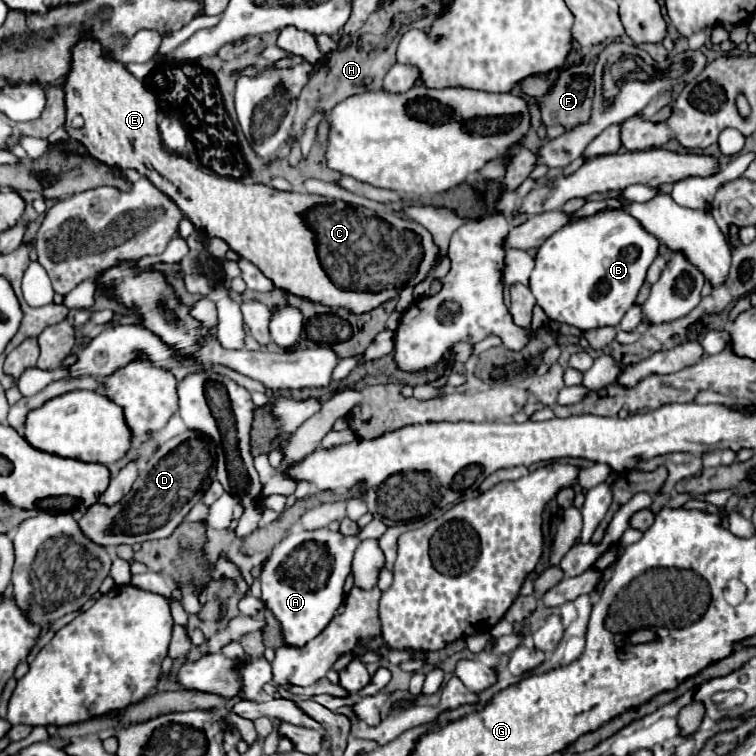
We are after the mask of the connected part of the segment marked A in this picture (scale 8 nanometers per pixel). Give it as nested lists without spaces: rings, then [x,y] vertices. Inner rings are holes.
[[[375,517],[360,534],[354,536],[333,533],[329,529],[301,531],[285,537],[281,547],[273,549],[259,577],[263,591],[261,599],[281,623],[287,645],[303,647],[327,627],[341,603],[343,585],[351,573],[349,563],[353,561],[357,546],[365,539],[379,539],[386,530],[381,519]]]

